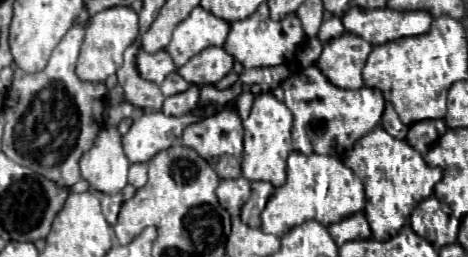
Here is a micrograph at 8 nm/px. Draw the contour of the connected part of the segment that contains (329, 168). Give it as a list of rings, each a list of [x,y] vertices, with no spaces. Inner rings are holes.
[[[292,151],[288,157],[286,171],[288,171],[286,183],[274,191],[274,195],[266,203],[266,209],[262,211],[264,233],[284,237],[292,227],[312,219],[328,227],[332,223],[342,221],[344,217],[364,211],[364,205],[366,205],[364,185],[354,175],[354,171],[348,169],[338,157],[316,155],[316,153],[304,155],[304,153]]]

